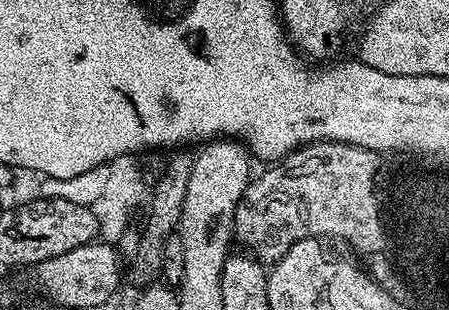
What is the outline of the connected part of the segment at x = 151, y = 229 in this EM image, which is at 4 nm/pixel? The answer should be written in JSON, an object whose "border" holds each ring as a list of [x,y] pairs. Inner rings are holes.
{"border":[[[177,152],[165,169],[162,177],[157,181],[154,187],[154,193],[150,201],[150,209],[145,225],[142,225],[138,247],[131,254],[130,267],[126,269],[126,281],[135,288],[136,291],[141,291],[155,284],[164,265],[164,255],[166,253],[166,243],[169,241],[173,231],[181,224],[184,195],[187,194],[188,175],[191,173],[193,158],[186,157],[185,152]]]}

